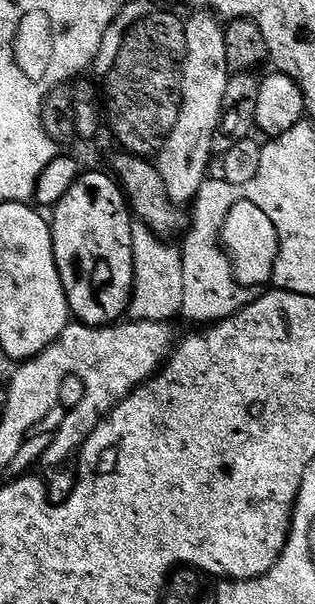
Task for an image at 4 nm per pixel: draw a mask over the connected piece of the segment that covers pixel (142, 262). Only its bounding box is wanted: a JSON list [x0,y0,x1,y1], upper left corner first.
[129,221,185,323]

